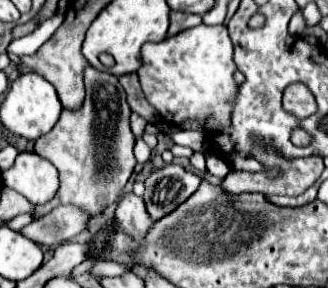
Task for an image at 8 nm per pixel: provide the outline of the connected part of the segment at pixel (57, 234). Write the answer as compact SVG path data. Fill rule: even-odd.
M59 206L53 212L45 214L41 220L21 228L21 234L29 240L45 246L55 246L77 236L89 222L89 216L75 206Z

